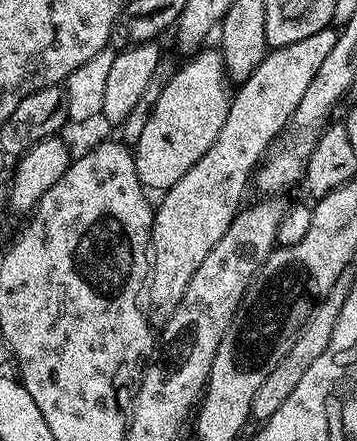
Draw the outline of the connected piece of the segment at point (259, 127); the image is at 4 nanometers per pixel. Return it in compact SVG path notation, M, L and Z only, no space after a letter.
M333 27L323 28L310 38L269 49L262 62L235 89L228 105L226 122L218 130L218 138L174 182L172 188L163 193L164 201L157 203L152 217L152 243L150 245L150 279L146 284L146 308L153 325L163 326L178 310L194 270L202 266L206 254L218 246L218 238L230 230L230 222L242 208L240 199L250 188L250 177L263 161L288 119L298 110L314 74L333 50L339 33Z

